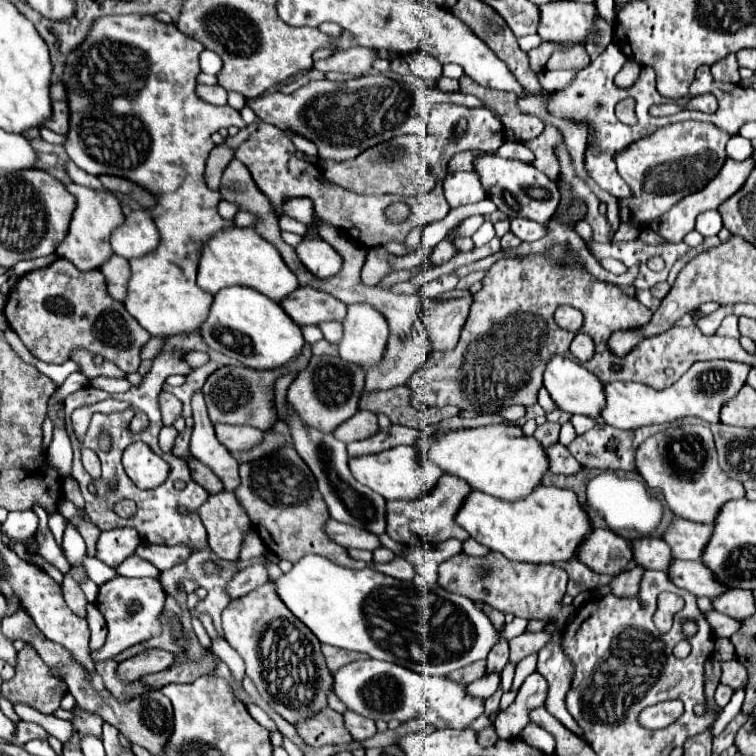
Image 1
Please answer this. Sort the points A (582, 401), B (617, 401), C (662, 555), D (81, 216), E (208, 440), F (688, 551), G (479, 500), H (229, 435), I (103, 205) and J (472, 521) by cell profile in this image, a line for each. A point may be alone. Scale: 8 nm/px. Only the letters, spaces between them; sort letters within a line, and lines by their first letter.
A
B
C
D I
E
F
G J
H

